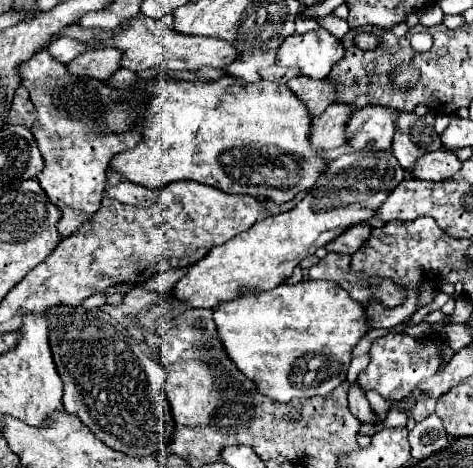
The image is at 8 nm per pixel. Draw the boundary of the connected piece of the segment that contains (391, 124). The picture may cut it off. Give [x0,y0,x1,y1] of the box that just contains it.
[347,105,399,149]

